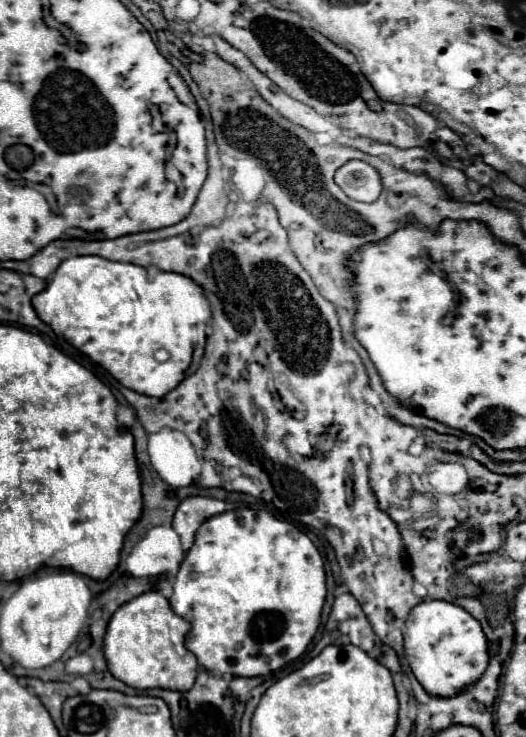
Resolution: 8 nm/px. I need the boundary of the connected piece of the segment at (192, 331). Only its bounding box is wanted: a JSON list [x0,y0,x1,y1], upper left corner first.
[33,256,211,398]

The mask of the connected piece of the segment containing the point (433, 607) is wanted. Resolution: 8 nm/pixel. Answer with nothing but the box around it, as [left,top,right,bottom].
[405,600,489,696]

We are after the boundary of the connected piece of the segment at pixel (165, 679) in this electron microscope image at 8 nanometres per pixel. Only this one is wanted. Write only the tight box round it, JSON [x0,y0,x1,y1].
[103,590,197,690]

